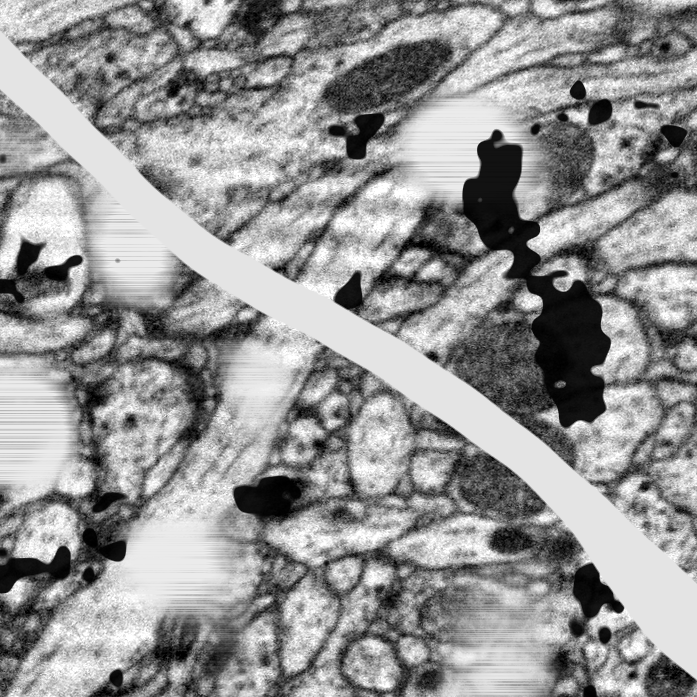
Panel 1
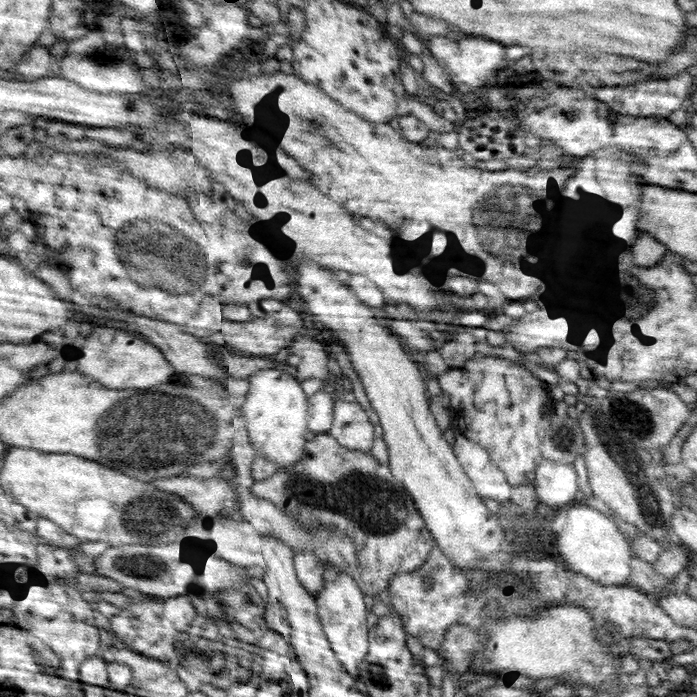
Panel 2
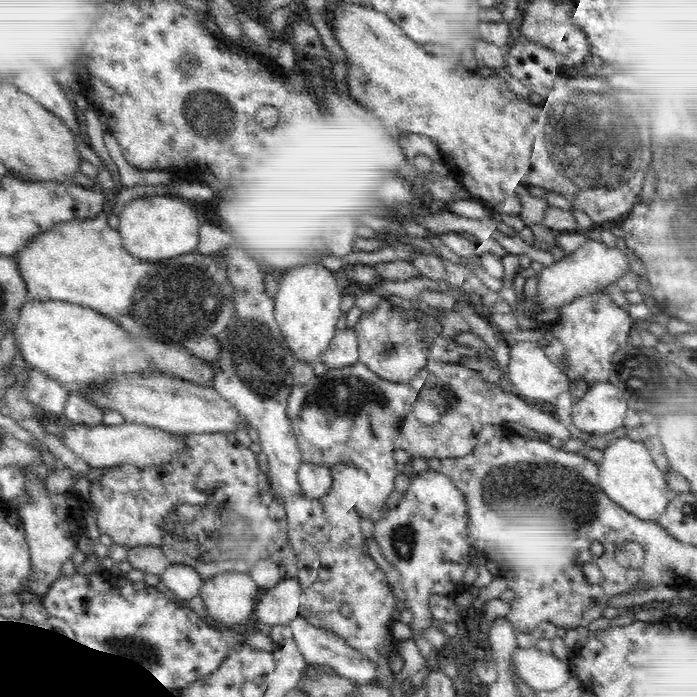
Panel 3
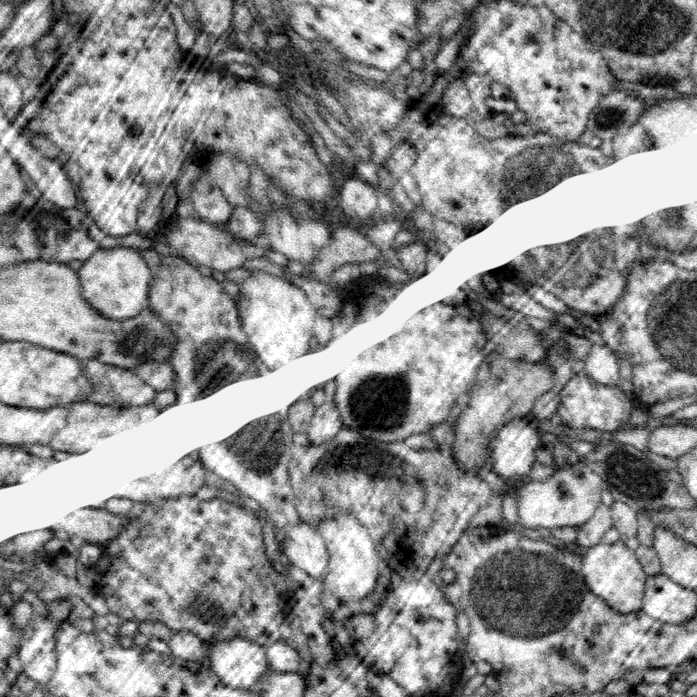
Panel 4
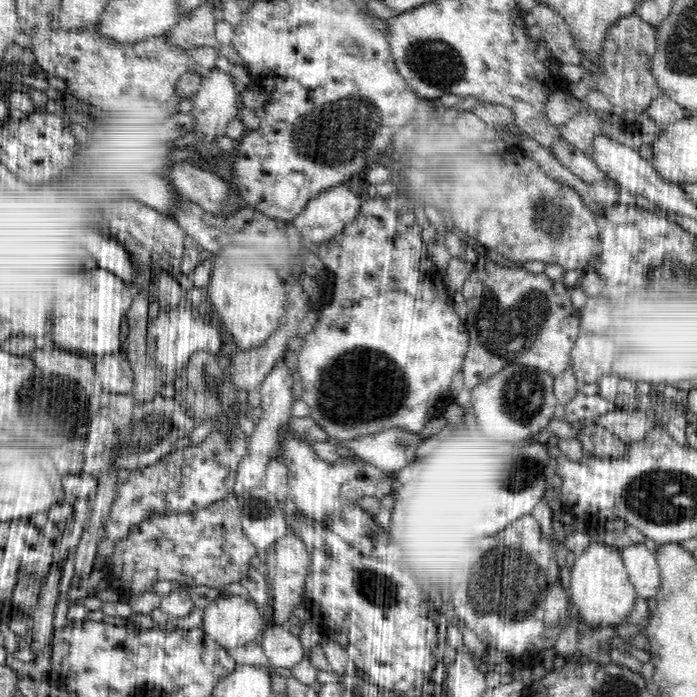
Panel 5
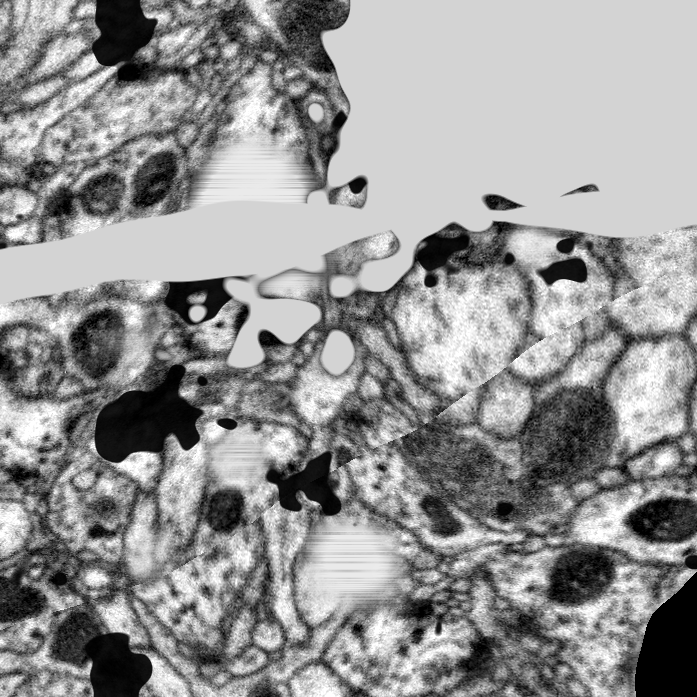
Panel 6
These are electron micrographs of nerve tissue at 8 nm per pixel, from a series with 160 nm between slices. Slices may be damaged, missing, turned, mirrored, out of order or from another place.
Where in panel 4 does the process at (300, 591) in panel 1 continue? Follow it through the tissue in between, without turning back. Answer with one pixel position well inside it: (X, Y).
(354, 561)

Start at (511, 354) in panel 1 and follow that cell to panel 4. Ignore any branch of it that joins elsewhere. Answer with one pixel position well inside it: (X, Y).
(40, 303)

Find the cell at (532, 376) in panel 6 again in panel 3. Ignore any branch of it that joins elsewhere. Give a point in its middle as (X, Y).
(157, 227)

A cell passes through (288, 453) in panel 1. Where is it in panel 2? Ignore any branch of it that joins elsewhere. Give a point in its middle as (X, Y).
(352, 428)

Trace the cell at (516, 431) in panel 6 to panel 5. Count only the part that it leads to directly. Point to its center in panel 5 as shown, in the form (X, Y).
(114, 372)

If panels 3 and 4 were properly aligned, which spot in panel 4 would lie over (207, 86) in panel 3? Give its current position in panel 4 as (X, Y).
(168, 116)

